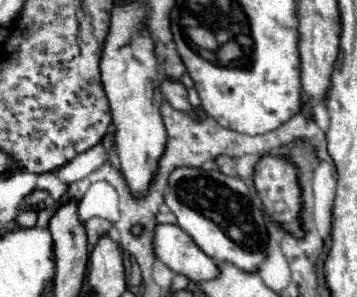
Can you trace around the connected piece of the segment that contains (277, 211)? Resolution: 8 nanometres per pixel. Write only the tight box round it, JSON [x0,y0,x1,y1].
[254,155,302,237]

